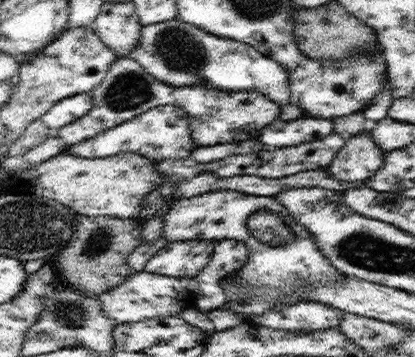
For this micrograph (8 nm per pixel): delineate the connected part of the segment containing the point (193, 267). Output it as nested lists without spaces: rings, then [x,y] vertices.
[[[191,239],[169,242],[145,270],[171,277],[196,278],[213,259],[218,240]]]

